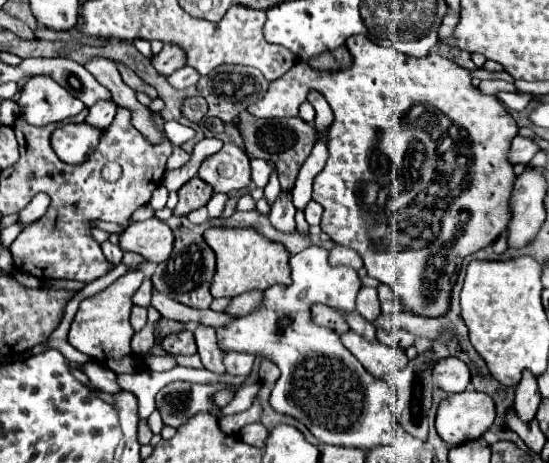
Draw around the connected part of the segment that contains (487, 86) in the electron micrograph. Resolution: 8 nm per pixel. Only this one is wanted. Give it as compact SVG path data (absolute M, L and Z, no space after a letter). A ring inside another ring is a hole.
M481 81L478 89L483 95L495 95L495 93L499 93L499 91L519 93L513 83L505 83L505 81Z

